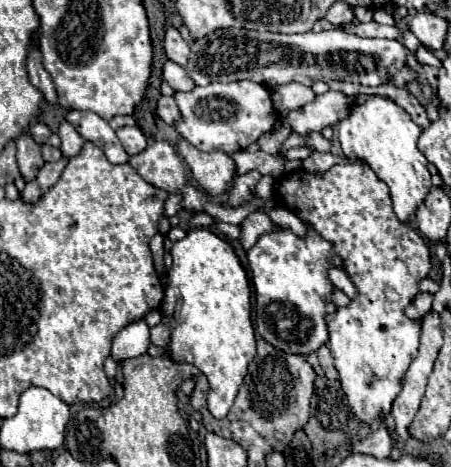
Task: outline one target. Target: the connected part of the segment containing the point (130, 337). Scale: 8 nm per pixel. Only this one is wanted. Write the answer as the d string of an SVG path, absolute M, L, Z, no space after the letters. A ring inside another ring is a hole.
M137 320L137 322L131 322L129 326L125 326L121 332L117 332L117 336L113 338L111 358L115 362L121 362L125 358L143 356L143 354L147 354L149 346L151 346L149 326L145 324L145 320Z

